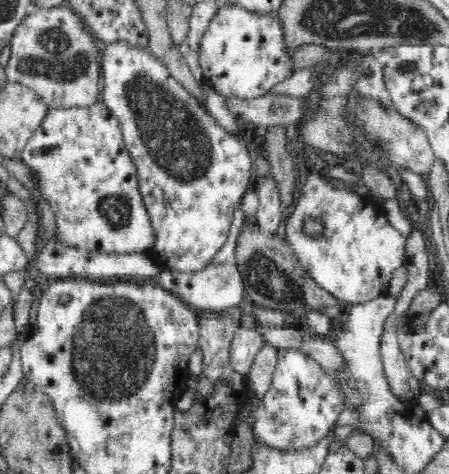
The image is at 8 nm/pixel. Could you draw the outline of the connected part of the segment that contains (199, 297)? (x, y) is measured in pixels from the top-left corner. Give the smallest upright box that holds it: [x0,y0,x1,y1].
[155,263,245,311]

